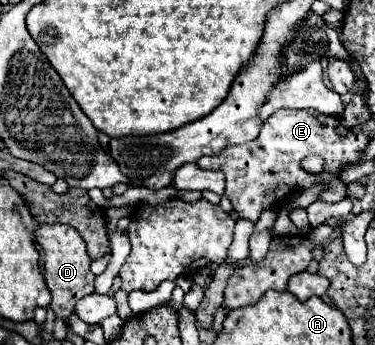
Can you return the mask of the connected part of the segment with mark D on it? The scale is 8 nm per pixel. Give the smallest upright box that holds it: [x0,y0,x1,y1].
[35,223,95,321]

